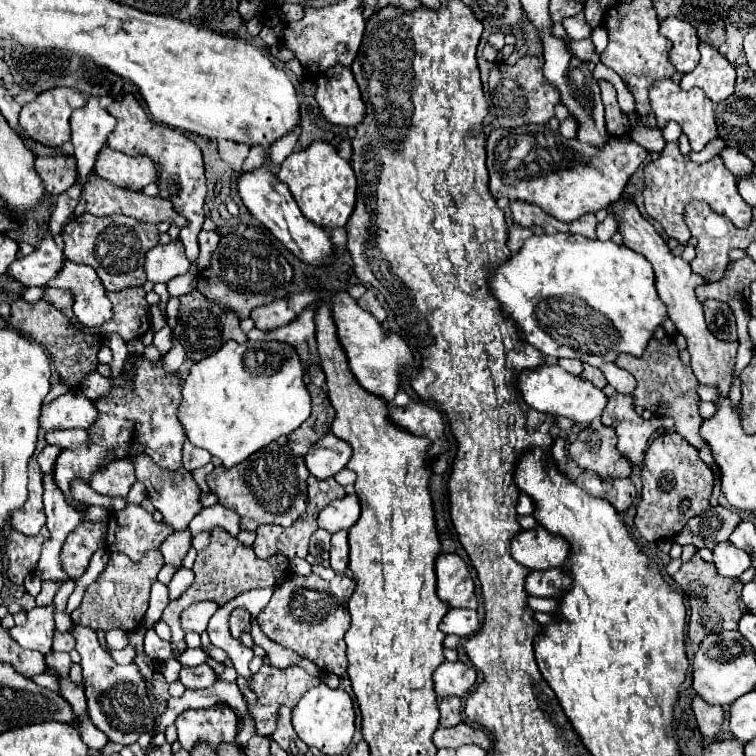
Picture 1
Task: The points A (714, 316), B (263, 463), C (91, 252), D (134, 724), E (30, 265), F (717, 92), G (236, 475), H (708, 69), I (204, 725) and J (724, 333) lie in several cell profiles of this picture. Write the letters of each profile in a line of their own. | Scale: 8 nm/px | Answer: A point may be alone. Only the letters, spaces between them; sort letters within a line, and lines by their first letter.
A J
B G
C
D
E
F H
I

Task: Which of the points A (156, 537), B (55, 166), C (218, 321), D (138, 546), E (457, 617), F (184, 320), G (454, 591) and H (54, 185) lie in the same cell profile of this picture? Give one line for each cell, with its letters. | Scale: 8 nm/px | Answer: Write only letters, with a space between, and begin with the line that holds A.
A D
B H
C F
E
G

